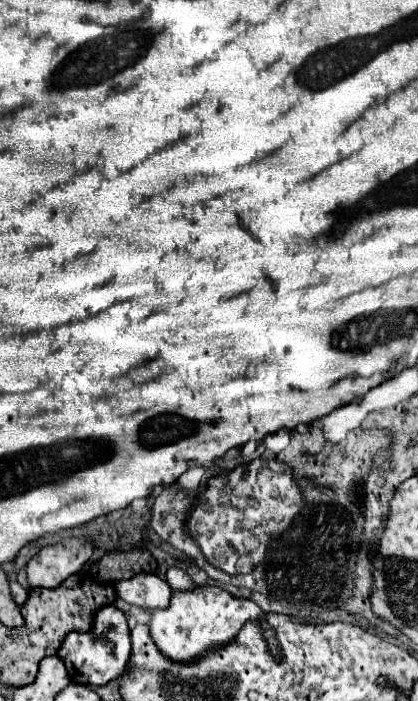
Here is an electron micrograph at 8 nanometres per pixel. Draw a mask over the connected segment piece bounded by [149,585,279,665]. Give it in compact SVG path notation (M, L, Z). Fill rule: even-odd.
M205 585L205 587L197 587L195 591L187 591L187 593L175 591L171 595L171 605L167 609L151 611L149 633L157 649L161 651L161 655L165 655L167 659L179 665L191 665L205 653L231 643L239 635L241 627L249 621L261 627L263 639L267 643L271 657L279 661L279 641L277 641L275 631L271 631L271 627L267 625L267 619L263 617L261 607L249 599L233 597L219 587Z

